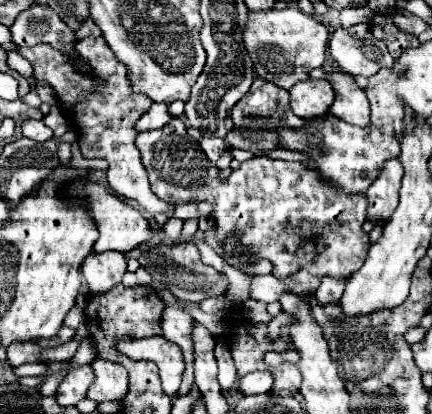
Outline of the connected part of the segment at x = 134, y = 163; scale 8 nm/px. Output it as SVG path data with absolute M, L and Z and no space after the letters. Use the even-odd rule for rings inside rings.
M102 36L100 38L84 38L84 40L78 40L76 42L76 50L78 50L80 58L86 60L92 66L92 74L78 72L76 66L72 64L72 60L68 60L64 54L52 50L48 44L36 44L32 48L20 48L20 54L26 60L30 60L30 64L34 68L36 80L38 82L44 80L44 82L48 82L54 88L60 104L72 104L72 122L76 124L76 130L78 130L78 142L80 142L80 148L82 148L82 156L84 158L106 158L108 160L108 164L110 164L110 168L108 168L110 188L118 196L124 196L126 200L136 200L144 210L148 210L152 214L162 212L168 218L172 218L174 216L174 204L160 202L158 196L150 190L146 168L142 166L138 148L134 144L134 140L136 140L134 124L152 106L152 100L148 100L148 96L144 96L144 94L134 94L134 90L130 86L130 80L128 80L128 74L126 74L126 66L114 56L114 52L108 48L108 44L106 44L106 40Z

